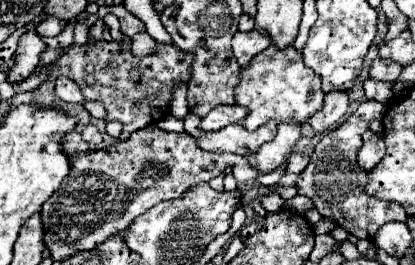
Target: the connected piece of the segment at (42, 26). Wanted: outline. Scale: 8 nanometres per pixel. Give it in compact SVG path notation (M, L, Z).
M50 16L50 18L46 18L44 22L38 24L36 32L38 32L40 36L58 36L64 28L66 28L66 20L60 20L60 18L56 18L56 16Z

